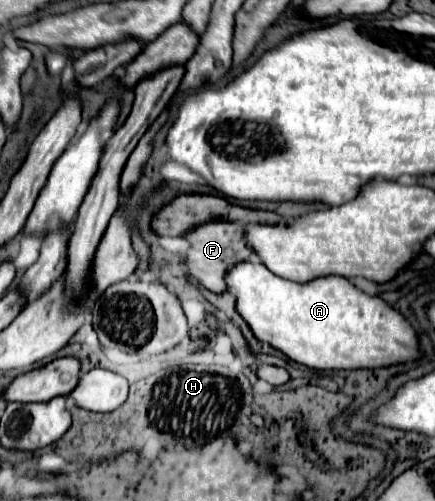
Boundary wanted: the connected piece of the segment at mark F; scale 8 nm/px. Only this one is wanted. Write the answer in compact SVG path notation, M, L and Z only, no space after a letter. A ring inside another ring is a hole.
M209 222L209 224L203 224L201 228L191 230L185 238L191 242L191 250L185 256L189 274L193 278L197 278L207 290L217 292L217 294L227 290L225 272L233 264L249 260L253 254L249 244L245 244L245 224L241 224L241 222Z

